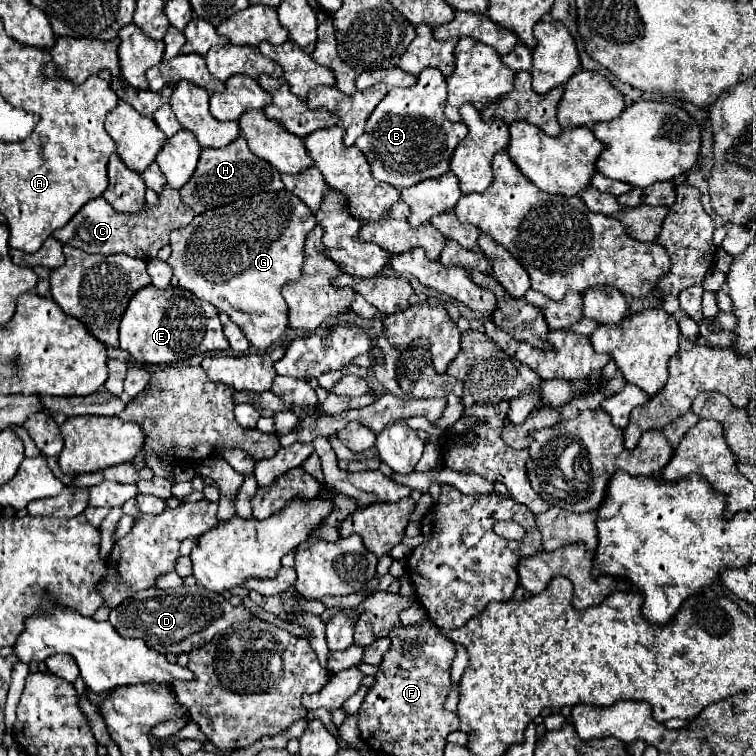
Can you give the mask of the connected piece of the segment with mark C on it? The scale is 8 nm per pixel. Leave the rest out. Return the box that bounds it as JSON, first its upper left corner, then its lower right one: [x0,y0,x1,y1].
[52,184,194,260]

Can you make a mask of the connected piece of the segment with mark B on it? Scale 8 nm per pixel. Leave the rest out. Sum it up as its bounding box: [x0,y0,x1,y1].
[356,68,468,190]

